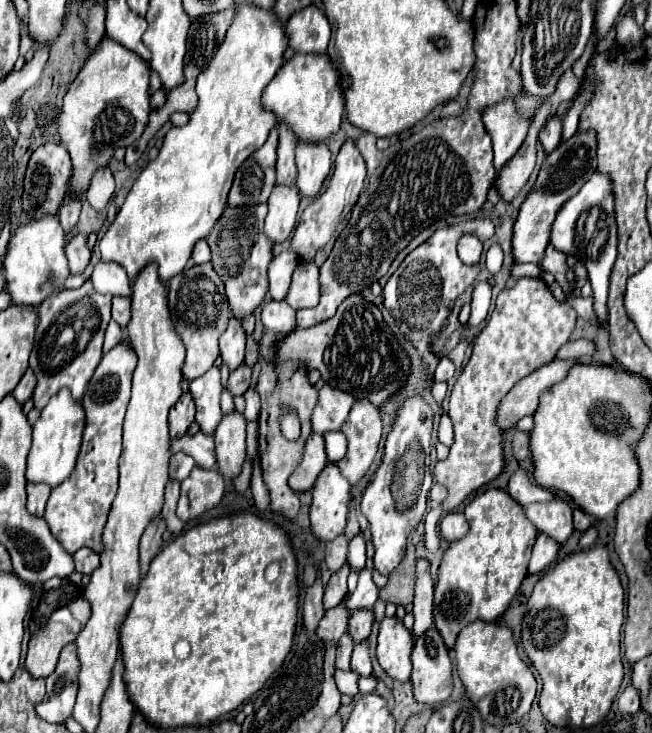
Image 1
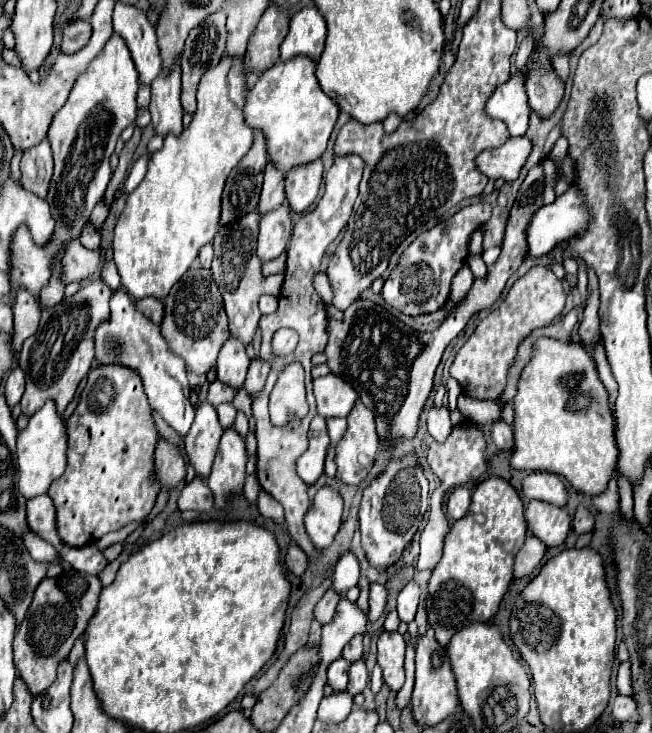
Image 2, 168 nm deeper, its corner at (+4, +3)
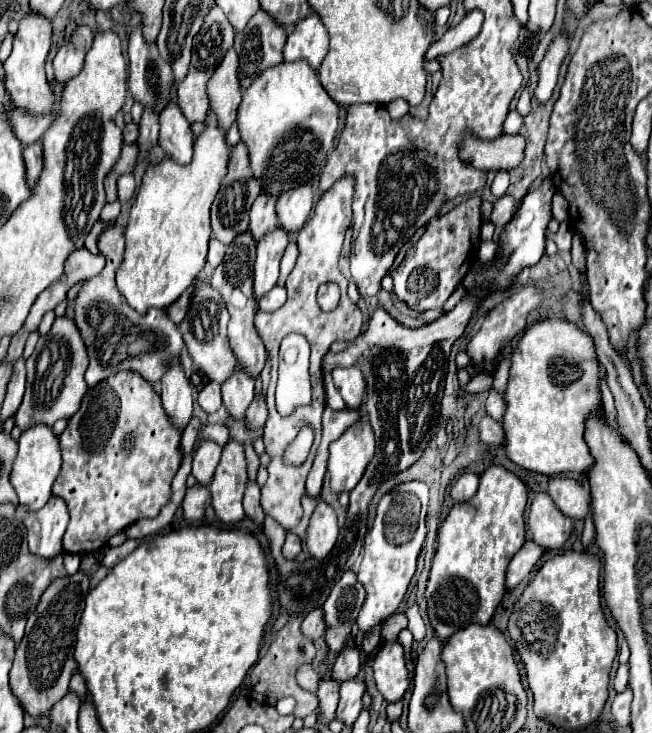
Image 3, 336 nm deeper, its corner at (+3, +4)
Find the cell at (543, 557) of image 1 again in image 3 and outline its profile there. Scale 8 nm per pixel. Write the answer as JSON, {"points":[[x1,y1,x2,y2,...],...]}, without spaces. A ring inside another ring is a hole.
{"points":[[531,539,525,541,525,545,515,553,515,557,509,563,509,569,507,569,507,587,513,589,515,585,519,585,533,571,533,567,541,559,541,555,543,555,543,547,541,545,537,545]]}

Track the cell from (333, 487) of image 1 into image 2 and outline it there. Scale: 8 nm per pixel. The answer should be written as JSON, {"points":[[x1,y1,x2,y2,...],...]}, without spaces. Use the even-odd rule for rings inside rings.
{"points":[[324,486,318,490,304,520,306,532,316,550,324,550,334,542,342,524,342,504,344,502,334,488]]}

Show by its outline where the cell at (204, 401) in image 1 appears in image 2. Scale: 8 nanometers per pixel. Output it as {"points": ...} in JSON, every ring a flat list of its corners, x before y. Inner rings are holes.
{"points":[[202,404,196,410,196,420,184,438,184,450,190,458,192,468,200,478,208,478,212,472,212,462,218,450,218,442,222,436,222,426,218,422,216,408,212,404]]}

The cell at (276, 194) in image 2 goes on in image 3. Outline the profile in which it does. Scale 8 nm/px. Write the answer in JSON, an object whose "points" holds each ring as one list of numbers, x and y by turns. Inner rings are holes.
{"points":[[261,193,255,199,255,203,251,207,249,229,257,241,261,239,261,235,265,235,273,227,277,227,277,209,275,207,277,207,277,195]]}

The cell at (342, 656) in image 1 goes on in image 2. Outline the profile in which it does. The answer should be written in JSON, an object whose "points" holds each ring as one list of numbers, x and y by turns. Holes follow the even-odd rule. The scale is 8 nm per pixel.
{"points":[[338,658,336,662,330,664,328,668,328,686,332,688,332,692,342,692,346,690,348,684,348,662,344,658]]}

